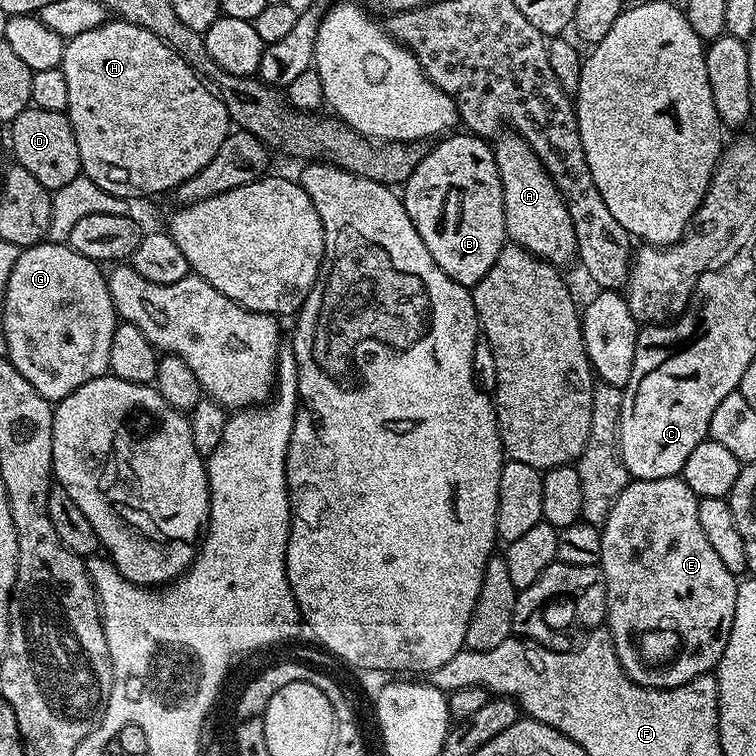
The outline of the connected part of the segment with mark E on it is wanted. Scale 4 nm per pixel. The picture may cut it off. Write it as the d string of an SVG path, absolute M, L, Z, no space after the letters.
M667 476L653 480L629 479L628 485L618 494L618 502L610 510L606 522L602 525L602 558L599 569L604 573L604 610L606 613L606 627L612 635L614 650L626 670L626 674L634 682L647 688L677 688L690 683L694 678L707 676L715 669L722 658L722 650L726 650L726 642L730 638L730 626L734 626L734 602L736 601L737 577L718 558L714 546L710 546L706 533L702 530L702 522L698 522L699 499L690 490L690 486L680 476Z

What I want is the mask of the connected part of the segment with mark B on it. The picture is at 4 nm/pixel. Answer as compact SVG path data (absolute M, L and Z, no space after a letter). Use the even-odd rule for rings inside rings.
M471 134L456 135L445 135L436 142L441 144L425 151L422 162L418 162L414 174L410 174L402 186L402 199L406 214L410 214L410 222L418 230L422 242L426 242L426 250L430 250L430 258L438 262L451 280L471 290L488 273L490 266L494 266L506 243L502 182L493 145L487 139Z

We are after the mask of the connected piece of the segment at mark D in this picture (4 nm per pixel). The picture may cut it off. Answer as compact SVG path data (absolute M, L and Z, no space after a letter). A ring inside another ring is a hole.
M30 106L22 110L18 118L11 120L10 128L15 163L30 170L30 174L34 174L34 178L38 178L38 182L42 182L42 186L49 192L57 192L59 188L82 175L78 142L74 138L72 123L65 113Z

